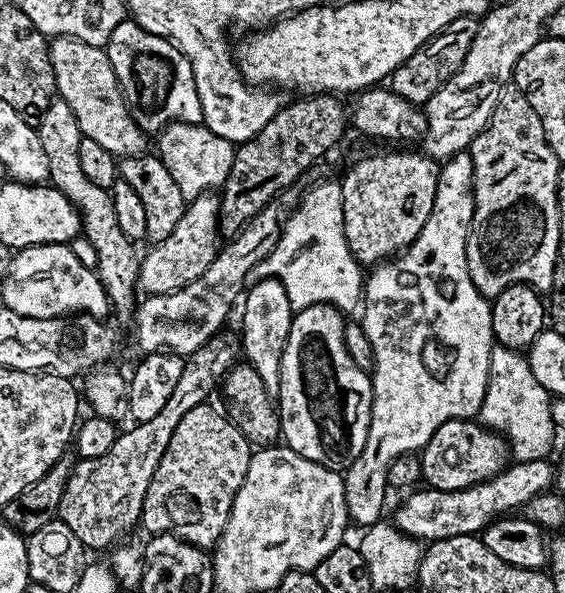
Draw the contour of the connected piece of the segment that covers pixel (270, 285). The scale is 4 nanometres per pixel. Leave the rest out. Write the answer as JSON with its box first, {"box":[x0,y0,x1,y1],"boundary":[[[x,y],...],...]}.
{"box":[241,276,293,392],"boundary":[[[263,276],[263,279],[246,291],[243,302],[243,330],[241,329],[241,354],[246,365],[252,366],[261,376],[261,380],[268,392],[279,389],[279,369],[281,368],[281,356],[289,336],[293,311],[291,301],[285,292],[285,288],[274,276]]]}

